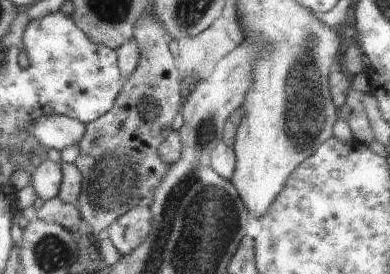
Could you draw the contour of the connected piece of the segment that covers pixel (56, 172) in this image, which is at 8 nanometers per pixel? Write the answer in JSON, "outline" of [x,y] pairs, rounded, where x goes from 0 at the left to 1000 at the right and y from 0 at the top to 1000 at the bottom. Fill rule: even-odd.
{"outline":[[[123,580],[108,595],[82,642],[82,672],[90,675],[105,726],[131,734],[154,712],[162,661],[162,595]]]}

